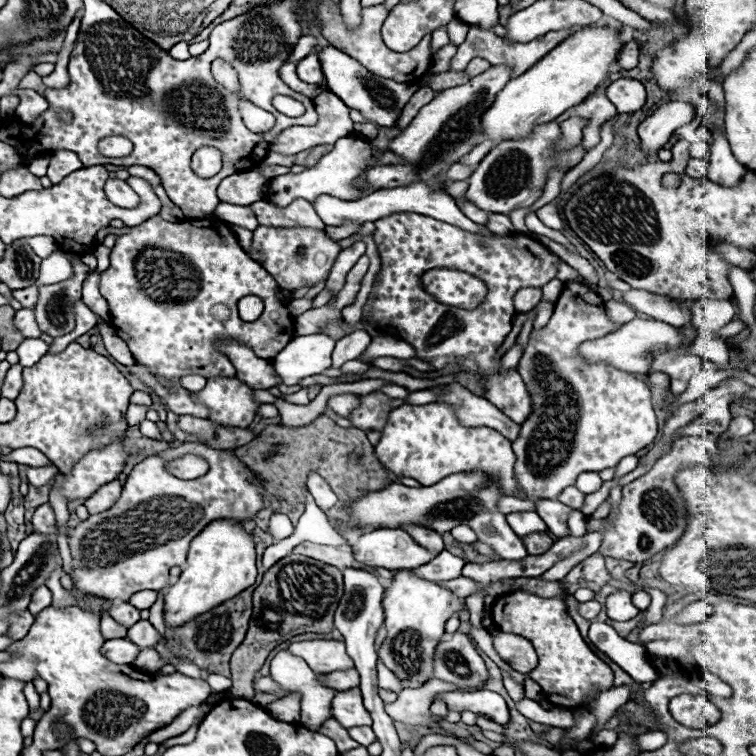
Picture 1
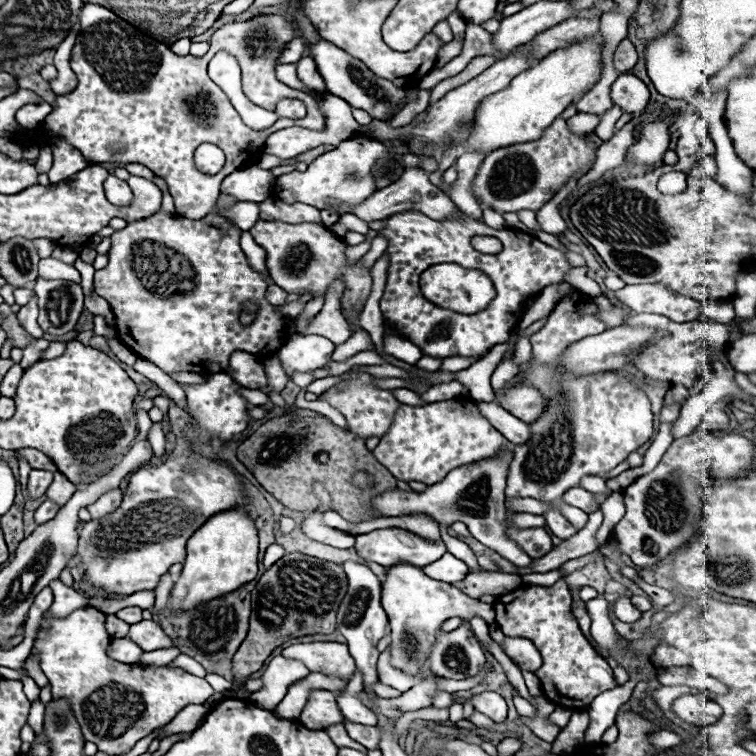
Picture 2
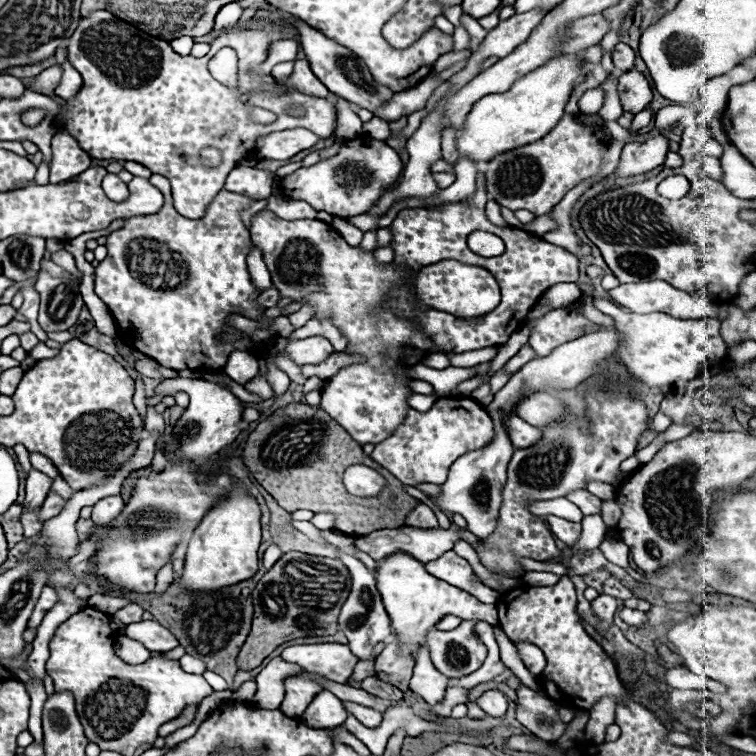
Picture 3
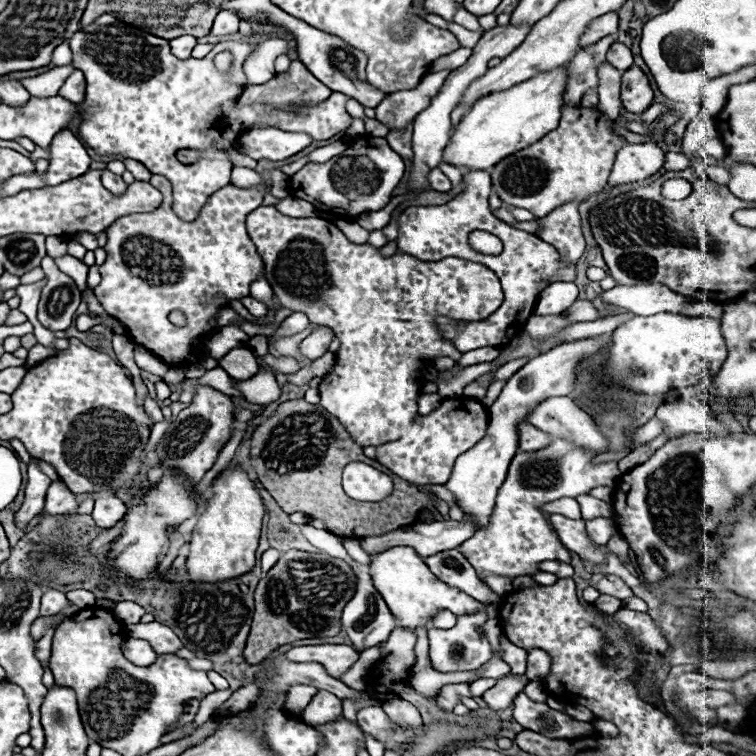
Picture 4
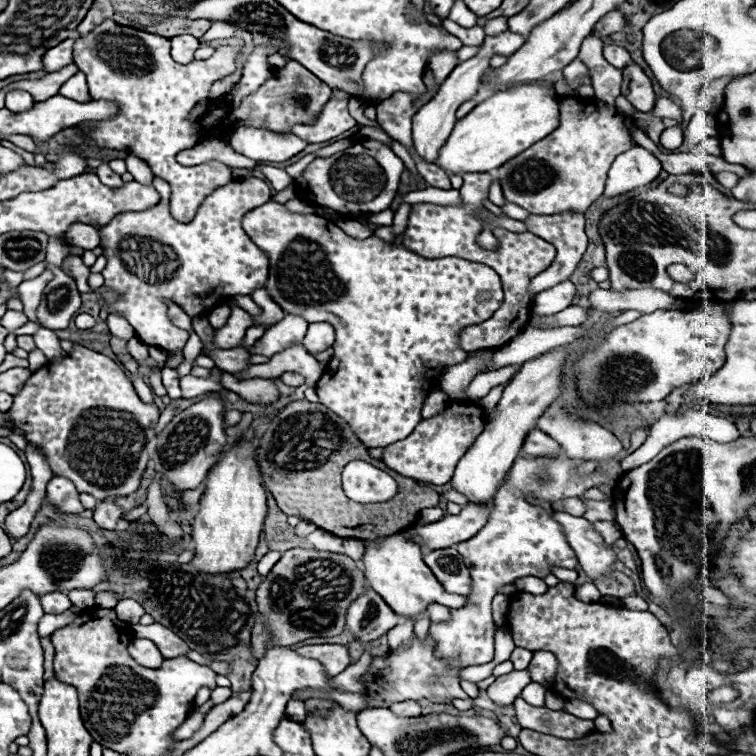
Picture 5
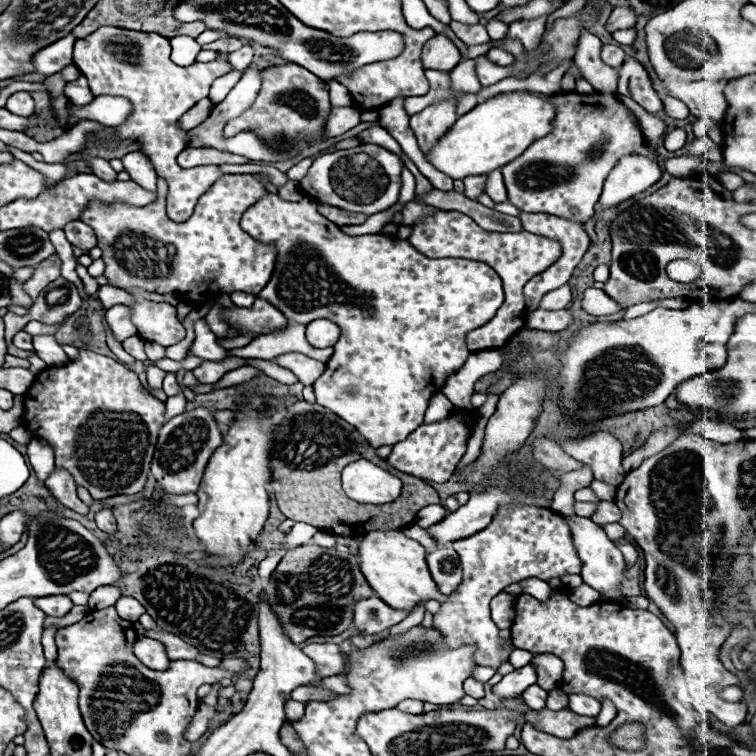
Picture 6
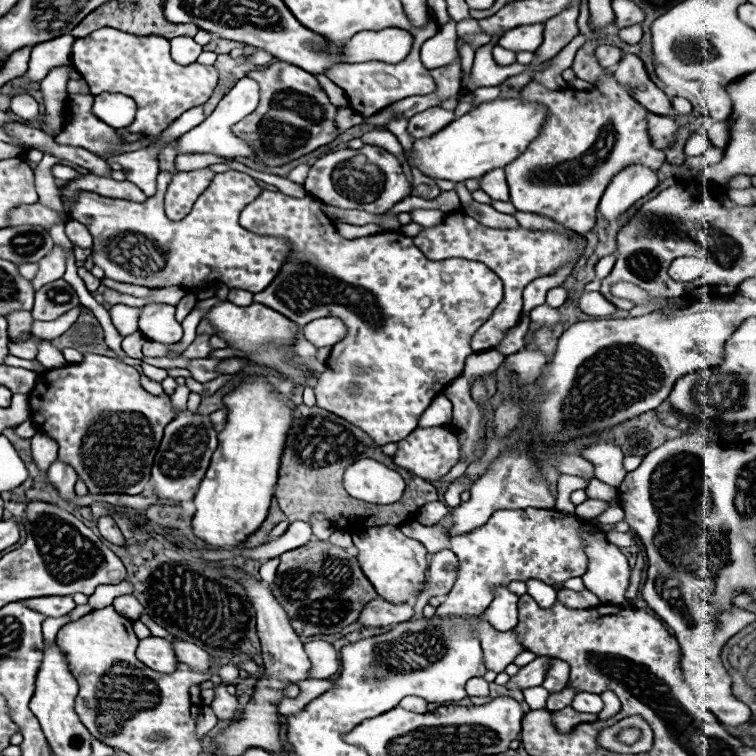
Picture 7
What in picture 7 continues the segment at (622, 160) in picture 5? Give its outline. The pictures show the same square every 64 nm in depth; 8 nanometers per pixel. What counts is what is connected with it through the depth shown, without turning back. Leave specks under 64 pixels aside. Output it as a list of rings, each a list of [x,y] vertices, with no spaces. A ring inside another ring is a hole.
[[[630,164],[624,166],[618,174],[614,174],[612,182],[602,194],[602,200],[598,204],[598,210],[604,218],[616,220],[622,212],[626,212],[636,200],[646,196],[650,190],[654,190],[658,184],[658,172],[642,166],[642,164]]]

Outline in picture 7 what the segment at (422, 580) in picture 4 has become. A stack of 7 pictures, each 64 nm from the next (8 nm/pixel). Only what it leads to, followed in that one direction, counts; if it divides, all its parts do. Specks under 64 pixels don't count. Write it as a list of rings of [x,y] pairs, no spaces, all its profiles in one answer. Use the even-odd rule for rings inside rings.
[[[374,526],[364,532],[352,534],[352,540],[358,548],[358,562],[366,578],[384,600],[392,604],[404,604],[410,598],[416,598],[426,588],[426,548],[418,540],[404,536],[398,526]]]

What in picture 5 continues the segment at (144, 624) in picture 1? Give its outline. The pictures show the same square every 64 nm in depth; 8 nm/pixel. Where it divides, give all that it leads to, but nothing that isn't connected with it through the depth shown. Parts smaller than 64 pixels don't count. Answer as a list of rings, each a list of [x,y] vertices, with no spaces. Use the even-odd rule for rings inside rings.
[[[134,624],[130,626],[134,636],[136,638],[148,638],[152,640],[160,654],[164,658],[174,658],[174,656],[184,656],[188,652],[188,644],[182,642],[182,638],[178,638],[176,634],[172,634],[172,630],[168,630],[166,626],[160,626],[160,624],[148,624],[148,626],[142,626],[142,624]]]

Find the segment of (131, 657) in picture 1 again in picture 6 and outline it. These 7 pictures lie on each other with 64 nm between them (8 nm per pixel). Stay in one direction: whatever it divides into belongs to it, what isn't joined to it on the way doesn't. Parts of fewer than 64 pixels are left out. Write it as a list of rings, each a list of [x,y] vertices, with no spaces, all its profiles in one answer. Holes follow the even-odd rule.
[[[138,638],[132,646],[134,656],[152,670],[166,670],[168,668],[168,656],[164,652],[164,646],[158,640],[152,638]]]

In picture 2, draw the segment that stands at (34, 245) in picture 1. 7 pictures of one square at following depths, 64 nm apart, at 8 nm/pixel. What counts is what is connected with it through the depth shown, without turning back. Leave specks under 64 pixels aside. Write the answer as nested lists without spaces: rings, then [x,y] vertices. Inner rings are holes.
[[[38,238],[33,240],[36,246],[40,258],[48,258],[51,256],[53,250],[55,249],[54,241],[47,238]]]

